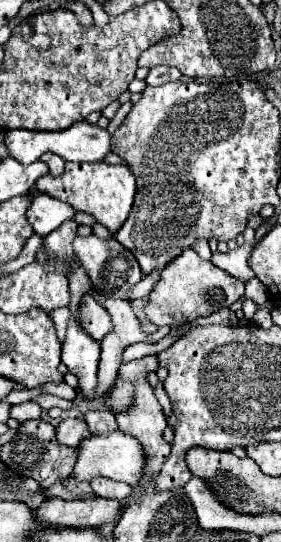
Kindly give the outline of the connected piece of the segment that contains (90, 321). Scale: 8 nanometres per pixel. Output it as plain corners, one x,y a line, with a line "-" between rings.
91,294
83,298
83,306
79,308
79,322
83,324
83,328
87,328
87,332
91,332
97,342
113,330
109,312

